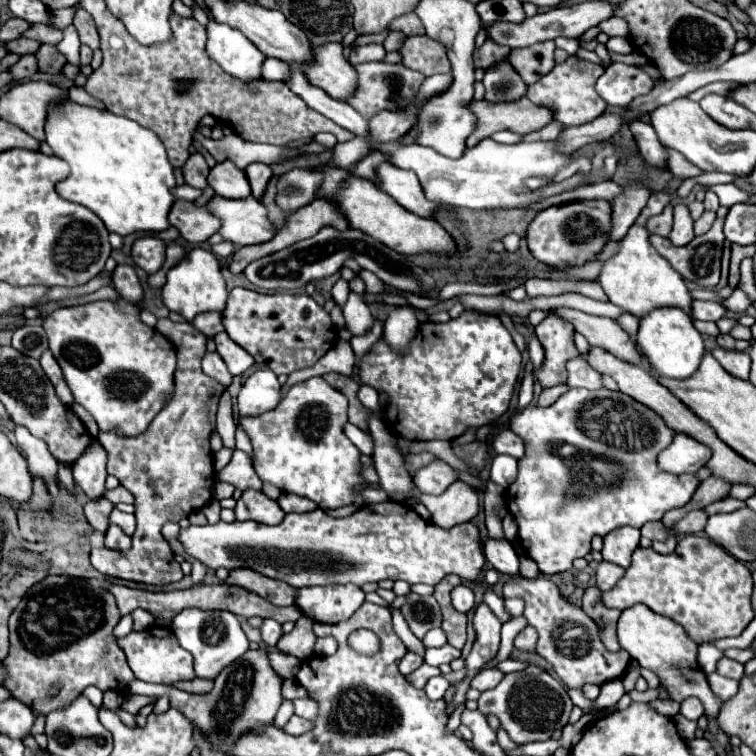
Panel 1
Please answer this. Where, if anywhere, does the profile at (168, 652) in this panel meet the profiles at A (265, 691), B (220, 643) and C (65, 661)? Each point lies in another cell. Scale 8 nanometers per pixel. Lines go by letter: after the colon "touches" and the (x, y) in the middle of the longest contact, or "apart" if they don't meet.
A: touches (152, 682)
B: touches (184, 649)
C: touches (125, 659)

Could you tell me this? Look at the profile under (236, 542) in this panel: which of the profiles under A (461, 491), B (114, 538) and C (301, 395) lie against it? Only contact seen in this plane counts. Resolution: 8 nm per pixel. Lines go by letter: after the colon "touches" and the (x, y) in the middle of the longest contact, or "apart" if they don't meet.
A: touches (447, 528)
B: apart
C: touches (376, 502)

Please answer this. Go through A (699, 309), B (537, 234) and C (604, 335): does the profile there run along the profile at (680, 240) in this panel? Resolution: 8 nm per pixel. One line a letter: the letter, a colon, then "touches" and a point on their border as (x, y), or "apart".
A: apart
B: apart
C: apart

